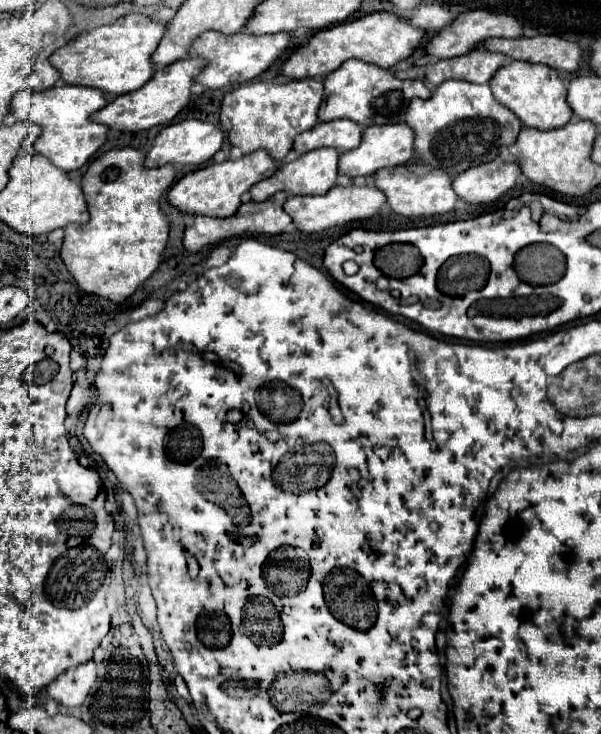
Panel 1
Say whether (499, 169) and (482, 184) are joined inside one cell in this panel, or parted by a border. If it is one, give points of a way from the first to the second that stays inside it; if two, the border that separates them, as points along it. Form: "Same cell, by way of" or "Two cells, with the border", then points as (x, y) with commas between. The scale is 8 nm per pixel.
Same cell, by way of (494, 182)

